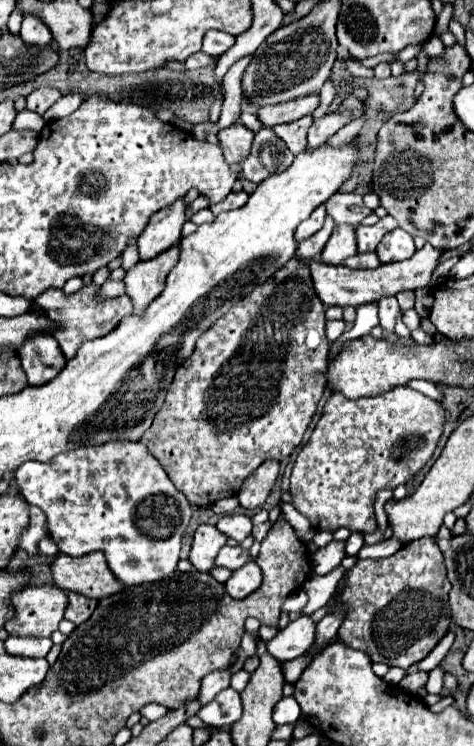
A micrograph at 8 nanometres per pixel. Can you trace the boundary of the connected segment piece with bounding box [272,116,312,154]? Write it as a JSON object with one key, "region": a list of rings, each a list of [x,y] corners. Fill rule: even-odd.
{"region":[[[304,116],[292,124],[278,124],[276,128],[272,128],[276,132],[276,136],[280,136],[284,140],[284,144],[290,148],[292,154],[298,154],[306,148],[306,132],[312,124],[310,116]]]}

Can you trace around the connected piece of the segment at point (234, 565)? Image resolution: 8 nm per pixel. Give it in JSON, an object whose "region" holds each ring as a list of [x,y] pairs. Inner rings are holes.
{"region":[[[224,546],[216,556],[216,566],[228,568],[228,570],[238,570],[246,562],[250,562],[250,556],[240,546]]]}

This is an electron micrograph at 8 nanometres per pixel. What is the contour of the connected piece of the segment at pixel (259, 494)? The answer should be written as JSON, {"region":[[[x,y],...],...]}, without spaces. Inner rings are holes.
{"region":[[[266,460],[260,468],[256,468],[242,484],[240,492],[238,492],[238,500],[242,508],[260,508],[274,482],[278,478],[278,462],[276,460]]]}

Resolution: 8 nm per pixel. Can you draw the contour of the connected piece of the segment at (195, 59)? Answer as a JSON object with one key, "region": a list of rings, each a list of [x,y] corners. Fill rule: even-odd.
{"region":[[[198,52],[186,60],[186,68],[204,68],[204,66],[212,66],[212,64],[216,64],[216,60],[204,52]]]}

